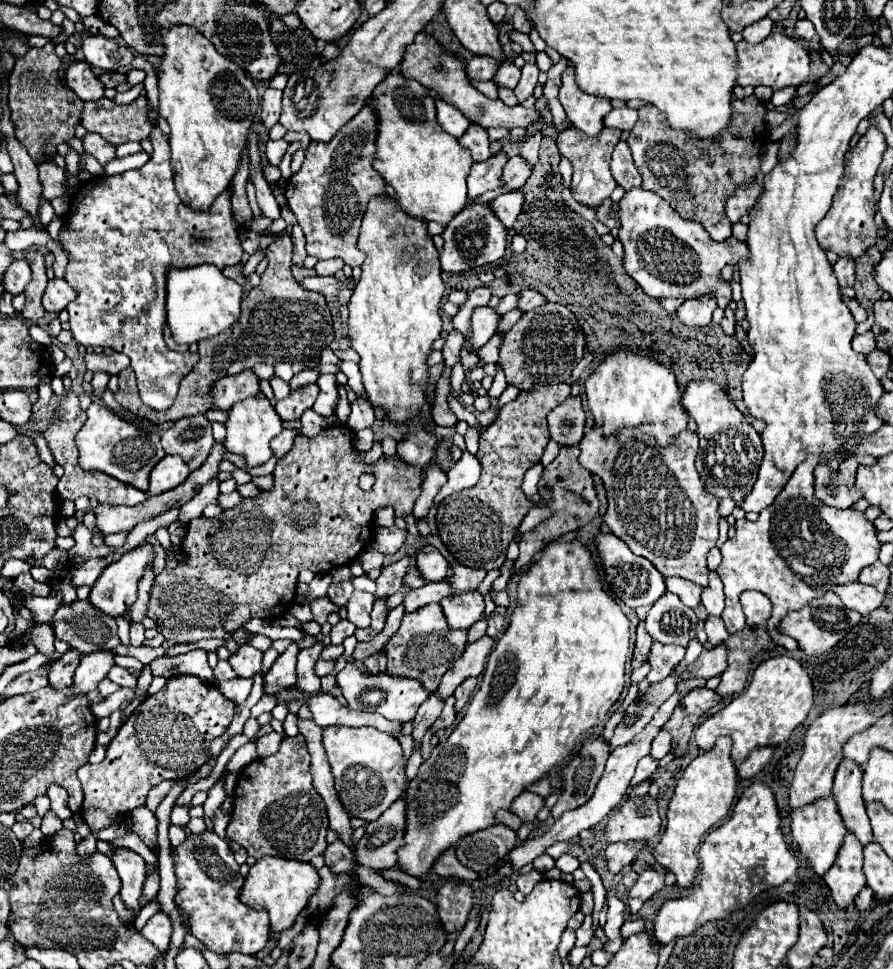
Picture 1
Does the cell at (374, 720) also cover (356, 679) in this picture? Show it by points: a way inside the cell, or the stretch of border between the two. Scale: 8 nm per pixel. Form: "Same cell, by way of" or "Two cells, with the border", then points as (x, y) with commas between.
Two cells, with the border (348, 706), (350, 709), (356, 711), (379, 713), (382, 717), (385, 717), (390, 721), (399, 721), (403, 724)

